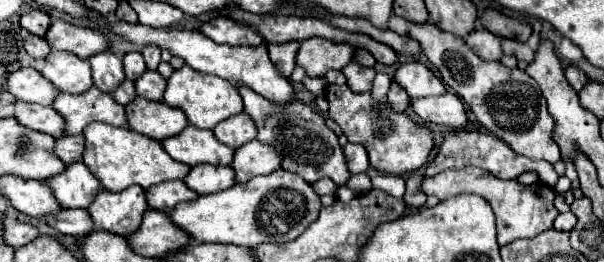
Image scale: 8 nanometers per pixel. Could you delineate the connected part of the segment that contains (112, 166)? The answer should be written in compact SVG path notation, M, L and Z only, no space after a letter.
M94 122L84 128L84 138L86 142L82 162L110 192L120 192L132 184L138 184L148 190L150 186L156 186L166 180L184 180L184 176L190 172L190 166L172 160L164 152L160 142L128 128L116 128L104 122Z

